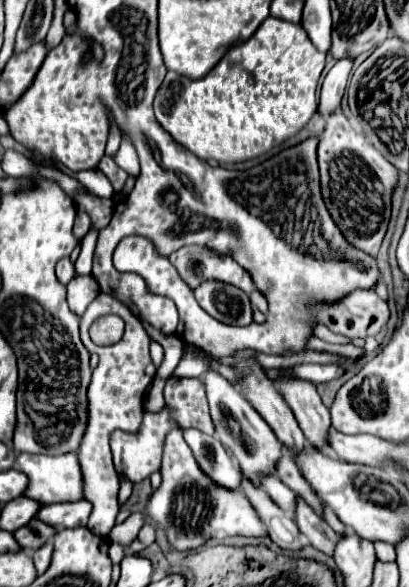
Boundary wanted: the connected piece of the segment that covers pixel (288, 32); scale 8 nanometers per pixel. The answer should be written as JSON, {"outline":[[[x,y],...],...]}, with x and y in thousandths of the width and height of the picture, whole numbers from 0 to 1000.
{"outline":[[[653,29],[653,32],[633,43],[633,49],[619,56],[619,63],[609,63],[599,73],[570,77],[570,80],[550,90],[550,97],[545,97],[496,135],[462,135],[462,131],[447,131],[447,128],[438,128],[438,124],[428,124],[428,121],[408,121],[408,128],[403,128],[394,148],[389,148],[384,162],[379,162],[374,189],[379,189],[384,206],[423,230],[423,237],[428,237],[433,244],[443,244],[452,254],[462,254],[467,261],[477,261],[487,271],[501,271],[501,274],[521,271],[521,274],[531,274],[531,278],[584,278],[584,274],[604,274],[604,271],[619,271],[619,267],[633,267],[633,264],[653,261],[663,250],[692,244],[697,237],[716,233],[731,220],[746,216],[746,210],[760,203],[760,196],[765,196],[770,186],[775,186],[775,162],[770,162],[770,155],[775,155],[775,141],[780,141],[780,131],[785,131],[790,114],[795,114],[795,94],[780,90],[780,87],[760,77],[746,49],[741,49],[731,39],[702,39],[702,36],[692,36],[692,32]]]}

